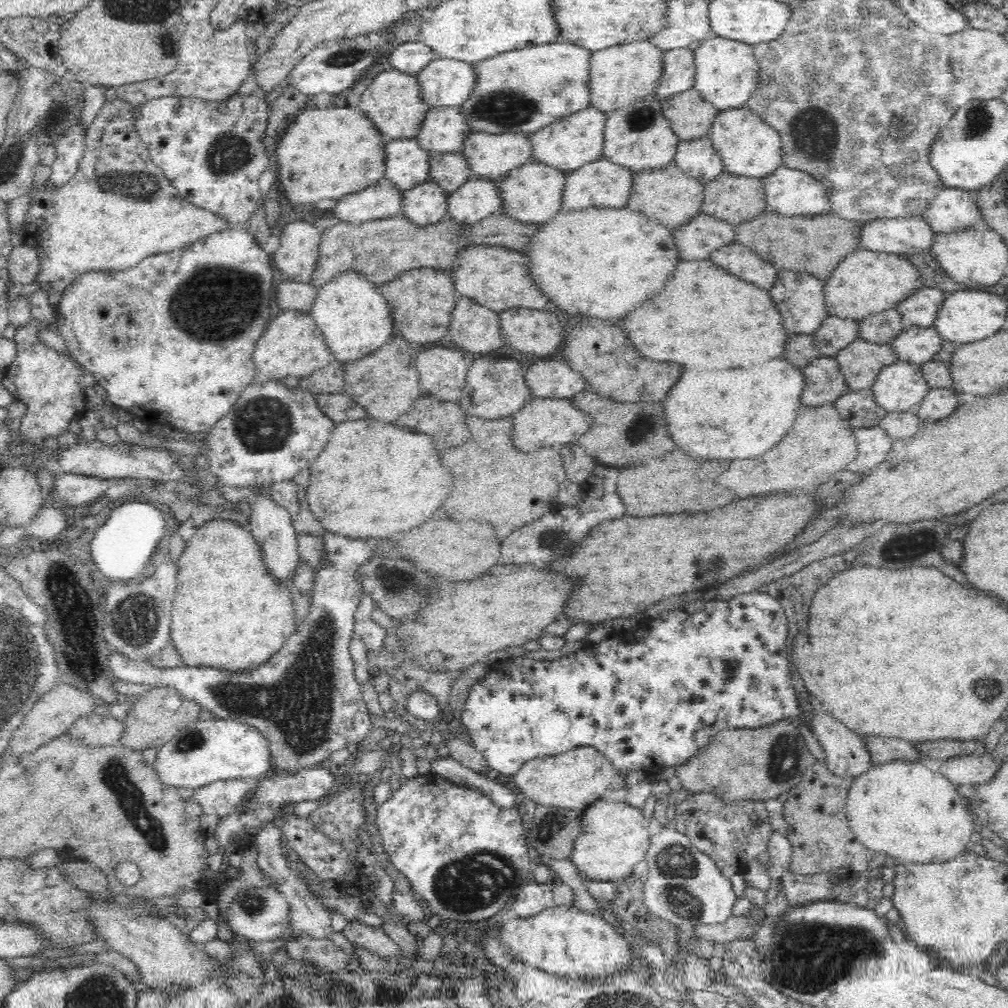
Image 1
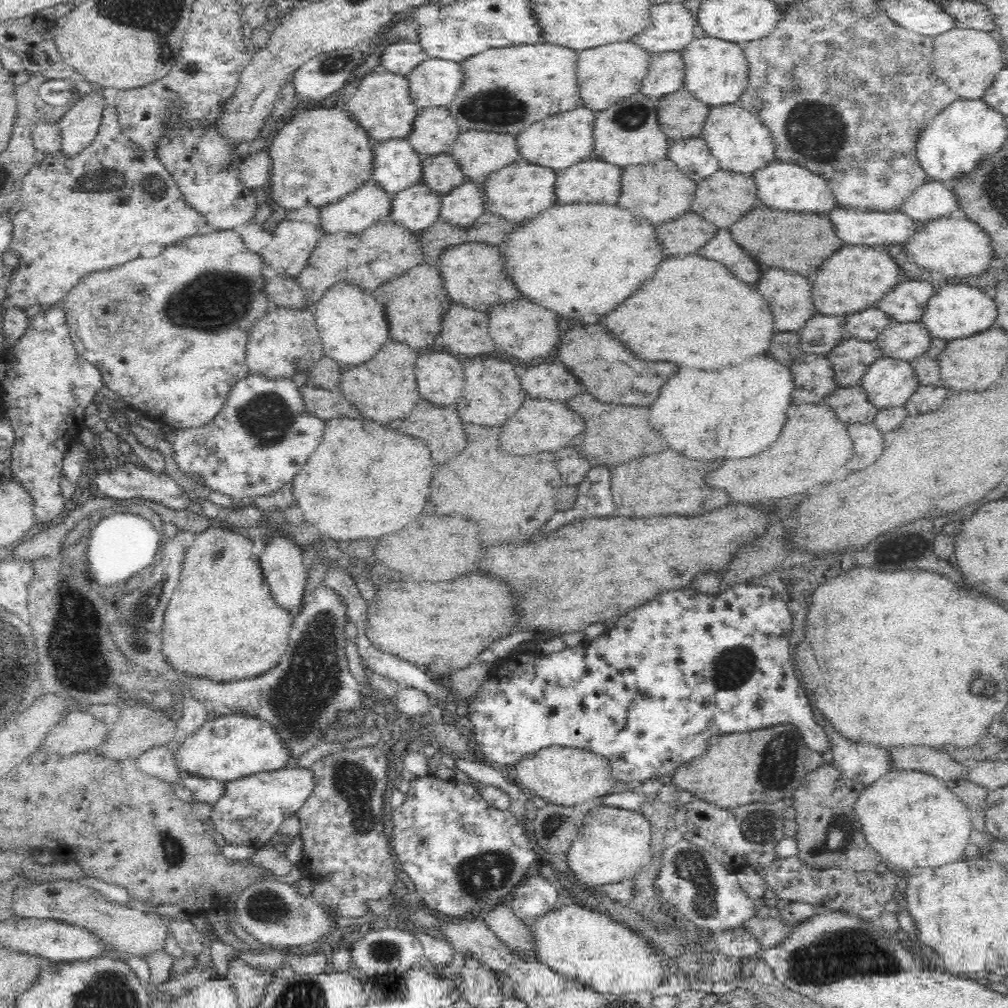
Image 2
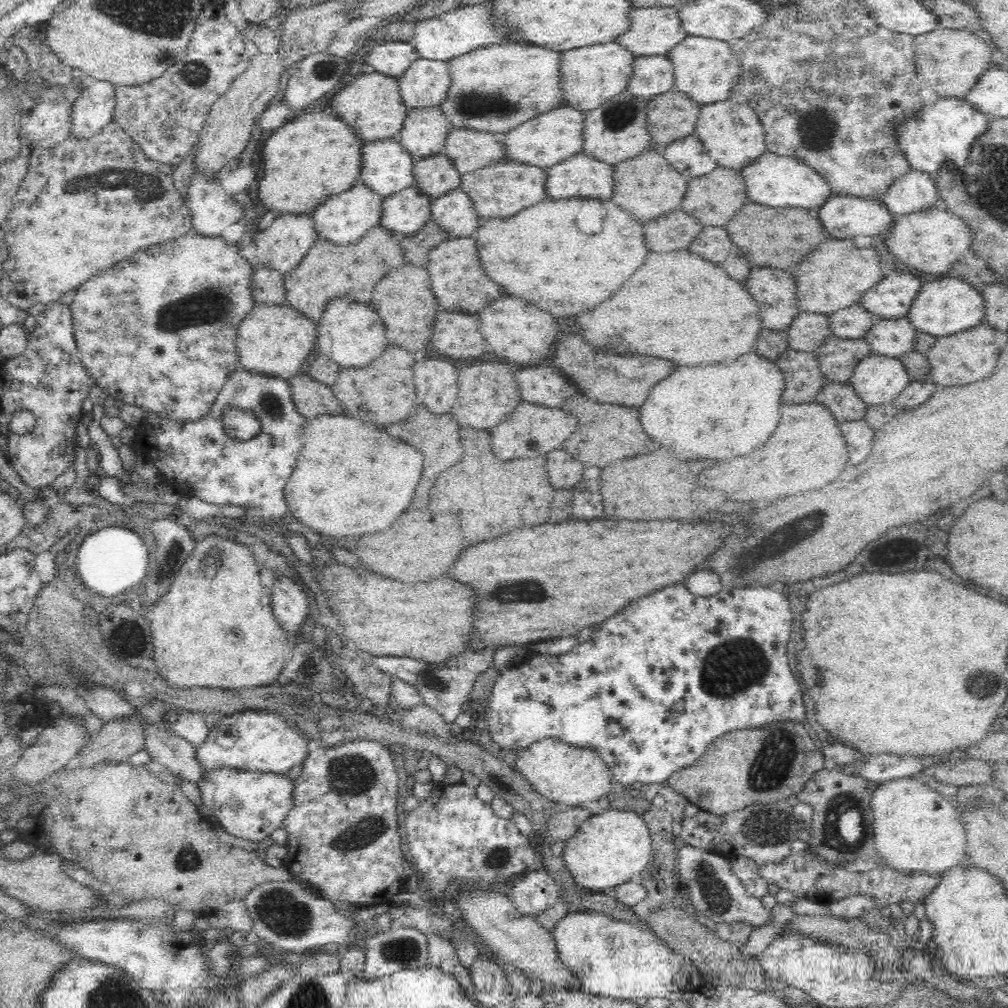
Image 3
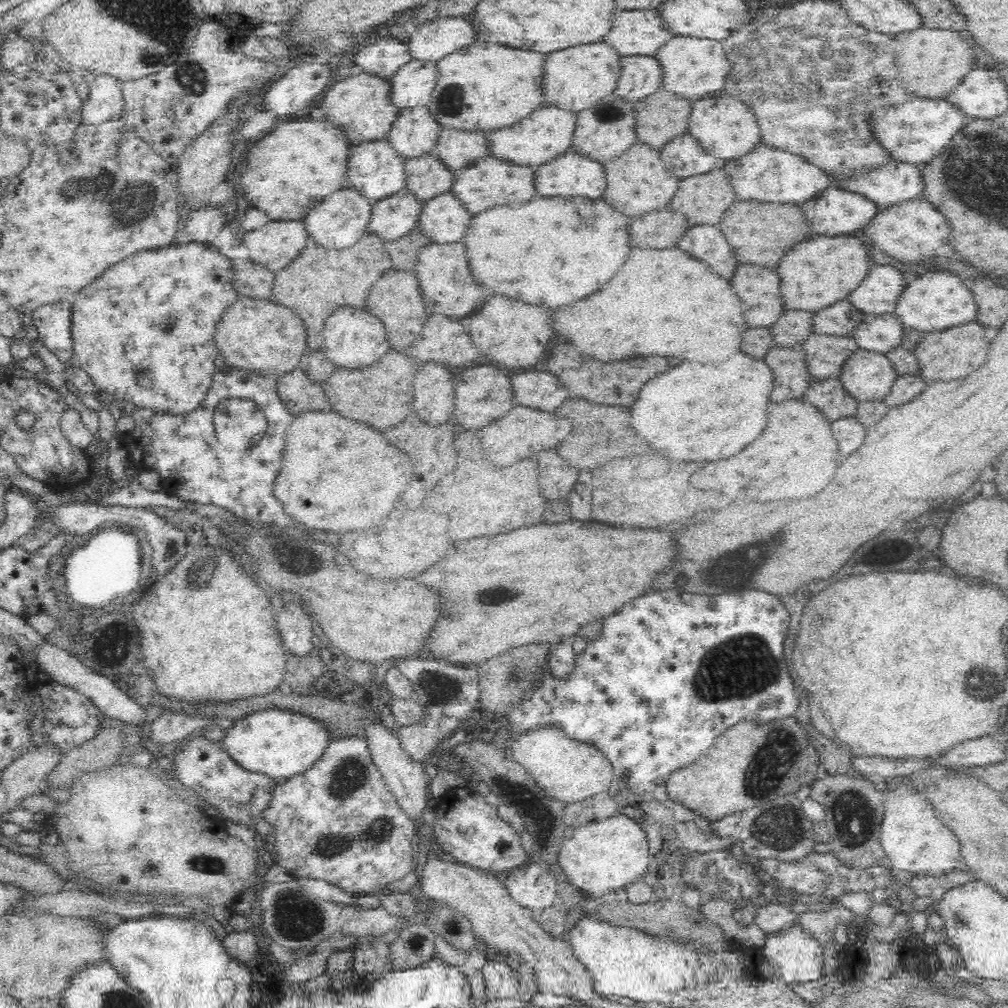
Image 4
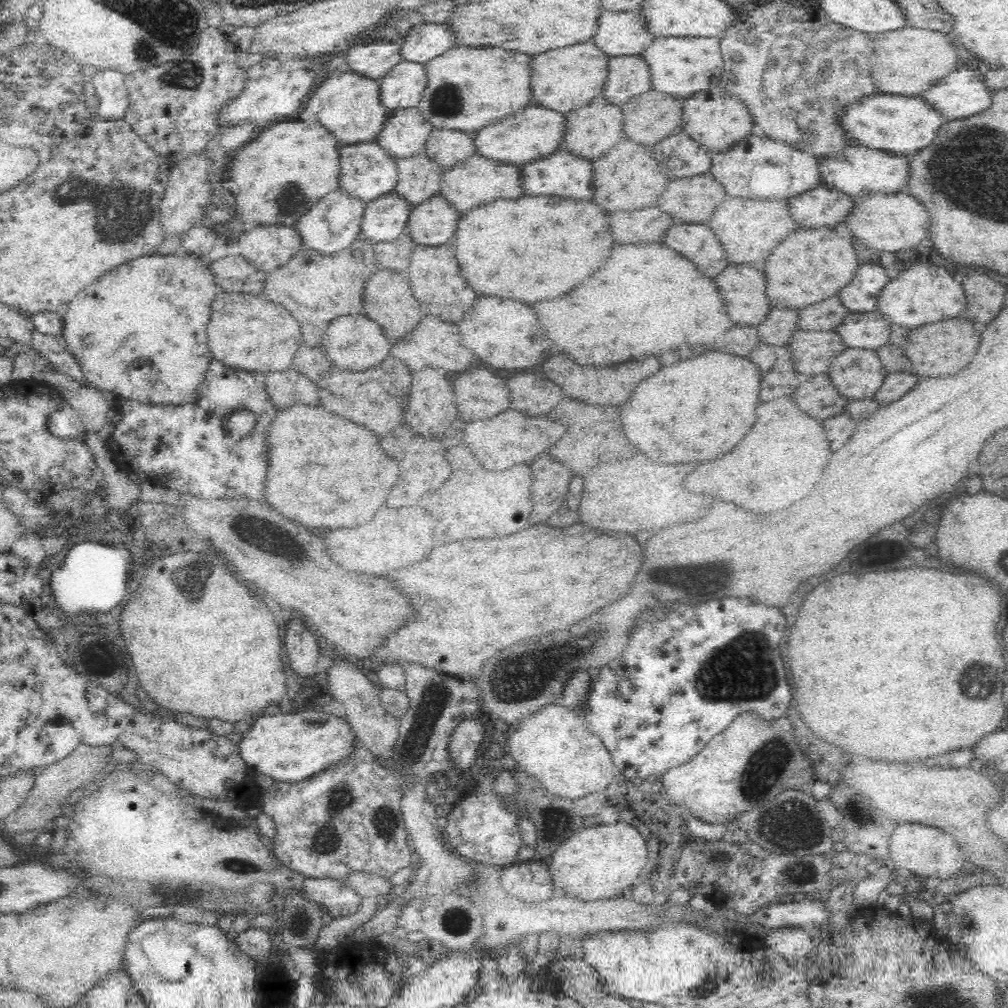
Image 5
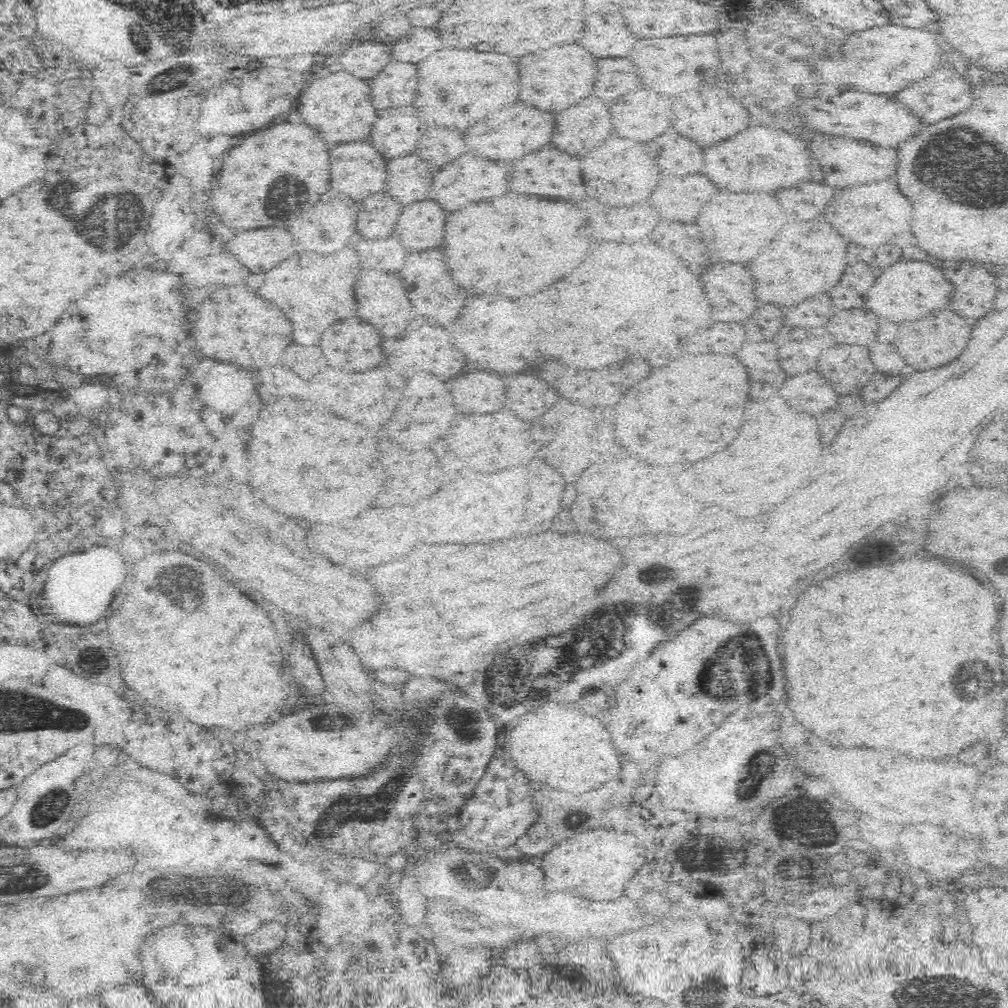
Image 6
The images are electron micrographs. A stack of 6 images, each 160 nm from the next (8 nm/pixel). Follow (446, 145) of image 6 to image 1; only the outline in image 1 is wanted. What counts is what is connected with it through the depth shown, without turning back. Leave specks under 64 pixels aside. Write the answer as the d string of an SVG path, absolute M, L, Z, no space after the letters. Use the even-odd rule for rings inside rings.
M471 132L463 142L461 155L466 159L472 179L480 178L494 183L501 181L510 169L532 162L531 144L524 133L490 134L489 132Z

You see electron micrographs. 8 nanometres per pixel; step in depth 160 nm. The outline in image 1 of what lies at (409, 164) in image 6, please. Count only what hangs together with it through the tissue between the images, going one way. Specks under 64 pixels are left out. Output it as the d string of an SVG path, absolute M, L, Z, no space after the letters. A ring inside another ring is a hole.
M460 151L435 153L429 157L429 182L436 183L447 194L471 180L470 169Z

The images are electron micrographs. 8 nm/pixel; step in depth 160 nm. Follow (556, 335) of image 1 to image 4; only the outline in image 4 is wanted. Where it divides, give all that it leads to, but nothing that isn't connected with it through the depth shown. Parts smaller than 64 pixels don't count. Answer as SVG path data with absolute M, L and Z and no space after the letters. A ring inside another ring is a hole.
M494 294L486 298L484 306L470 318L470 338L474 348L504 368L528 368L534 366L546 352L552 338L548 324L548 310L542 306L530 306L512 298Z

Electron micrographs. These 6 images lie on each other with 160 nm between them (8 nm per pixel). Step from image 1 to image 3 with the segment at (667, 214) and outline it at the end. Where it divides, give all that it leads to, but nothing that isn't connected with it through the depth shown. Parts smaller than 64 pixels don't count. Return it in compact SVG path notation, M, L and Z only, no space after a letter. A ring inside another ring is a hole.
M650 146L636 156L612 165L614 190L609 200L626 210L630 216L638 218L640 222L651 221L672 212L678 208L686 194L687 182L684 182L684 178L666 162L660 152L662 149L659 147Z

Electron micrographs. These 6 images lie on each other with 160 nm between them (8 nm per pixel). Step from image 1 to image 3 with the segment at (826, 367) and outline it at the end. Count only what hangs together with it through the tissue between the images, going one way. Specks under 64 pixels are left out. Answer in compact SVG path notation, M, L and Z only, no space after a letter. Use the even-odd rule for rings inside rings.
M786 349L776 357L776 364L786 376L786 391L782 394L786 404L814 402L814 395L827 382L818 368L815 352Z

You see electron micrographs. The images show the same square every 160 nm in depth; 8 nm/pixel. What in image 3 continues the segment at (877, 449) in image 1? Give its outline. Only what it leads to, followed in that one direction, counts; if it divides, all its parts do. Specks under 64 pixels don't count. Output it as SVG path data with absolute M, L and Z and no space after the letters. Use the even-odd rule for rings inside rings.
M864 419L846 421L840 424L840 434L846 440L846 450L852 464L870 456L874 429Z

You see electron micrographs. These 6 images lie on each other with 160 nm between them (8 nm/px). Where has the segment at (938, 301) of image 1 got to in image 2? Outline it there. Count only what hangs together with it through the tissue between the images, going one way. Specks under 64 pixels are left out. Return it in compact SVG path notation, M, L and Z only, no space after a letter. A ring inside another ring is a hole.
M902 278L902 281L884 293L873 306L885 312L892 323L918 321L927 300L935 291L932 283Z

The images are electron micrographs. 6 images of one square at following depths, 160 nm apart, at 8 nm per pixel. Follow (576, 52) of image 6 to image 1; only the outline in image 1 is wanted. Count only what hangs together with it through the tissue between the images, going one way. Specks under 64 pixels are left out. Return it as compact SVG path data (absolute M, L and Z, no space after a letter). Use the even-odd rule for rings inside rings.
M649 40L614 45L592 52L587 74L590 104L604 114L610 114L627 104L635 103L653 94L661 75L661 54Z

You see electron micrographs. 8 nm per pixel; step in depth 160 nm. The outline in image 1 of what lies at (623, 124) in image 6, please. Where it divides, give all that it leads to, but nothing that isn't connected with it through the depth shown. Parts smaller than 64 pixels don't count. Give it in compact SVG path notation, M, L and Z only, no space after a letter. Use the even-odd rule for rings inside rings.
M694 87L664 99L661 101L661 108L667 122L670 123L671 130L674 131L680 141L706 137L716 114L719 112L712 103L706 102Z

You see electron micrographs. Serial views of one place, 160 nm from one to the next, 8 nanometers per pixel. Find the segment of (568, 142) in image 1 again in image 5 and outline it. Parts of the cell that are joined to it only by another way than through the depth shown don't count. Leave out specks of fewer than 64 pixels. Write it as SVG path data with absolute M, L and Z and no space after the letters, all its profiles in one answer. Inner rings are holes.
M546 108L520 110L514 116L502 118L494 124L480 128L474 138L476 154L500 163L514 164L514 166L522 166L526 162L530 163L540 157L546 157L562 142L562 120L564 116L560 112L552 112Z

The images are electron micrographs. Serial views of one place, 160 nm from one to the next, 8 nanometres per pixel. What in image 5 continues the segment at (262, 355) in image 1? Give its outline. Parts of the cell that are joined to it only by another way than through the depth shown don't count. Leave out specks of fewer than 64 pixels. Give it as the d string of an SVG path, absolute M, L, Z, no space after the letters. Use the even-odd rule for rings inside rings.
M222 291L212 301L211 314L206 323L206 336L213 360L236 366L237 369L268 372L272 356L278 356L278 370L284 370L290 366L290 360L302 340L296 318L282 306L270 304L264 298L262 308L256 308L256 300L242 300L242 292Z

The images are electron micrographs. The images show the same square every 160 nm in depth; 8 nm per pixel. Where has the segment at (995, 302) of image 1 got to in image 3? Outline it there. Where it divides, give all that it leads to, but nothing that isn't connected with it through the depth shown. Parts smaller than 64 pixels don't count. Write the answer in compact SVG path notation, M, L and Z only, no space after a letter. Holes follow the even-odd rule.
M960 272L933 282L921 284L918 294L911 300L910 308L907 310L906 318L911 326L918 332L926 332L932 336L946 336L952 332L960 332L962 328L972 328L974 324L980 323L984 318L984 302L978 291L970 284L956 276L966 276Z

